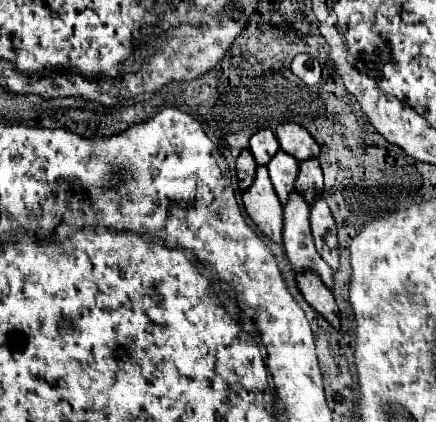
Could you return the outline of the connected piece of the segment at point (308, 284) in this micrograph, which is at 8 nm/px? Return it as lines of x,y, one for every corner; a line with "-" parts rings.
301,270
297,272
297,286
303,294
303,298
331,324
339,326
339,316
337,316
337,304
333,298
333,292
323,286
321,278
313,270

